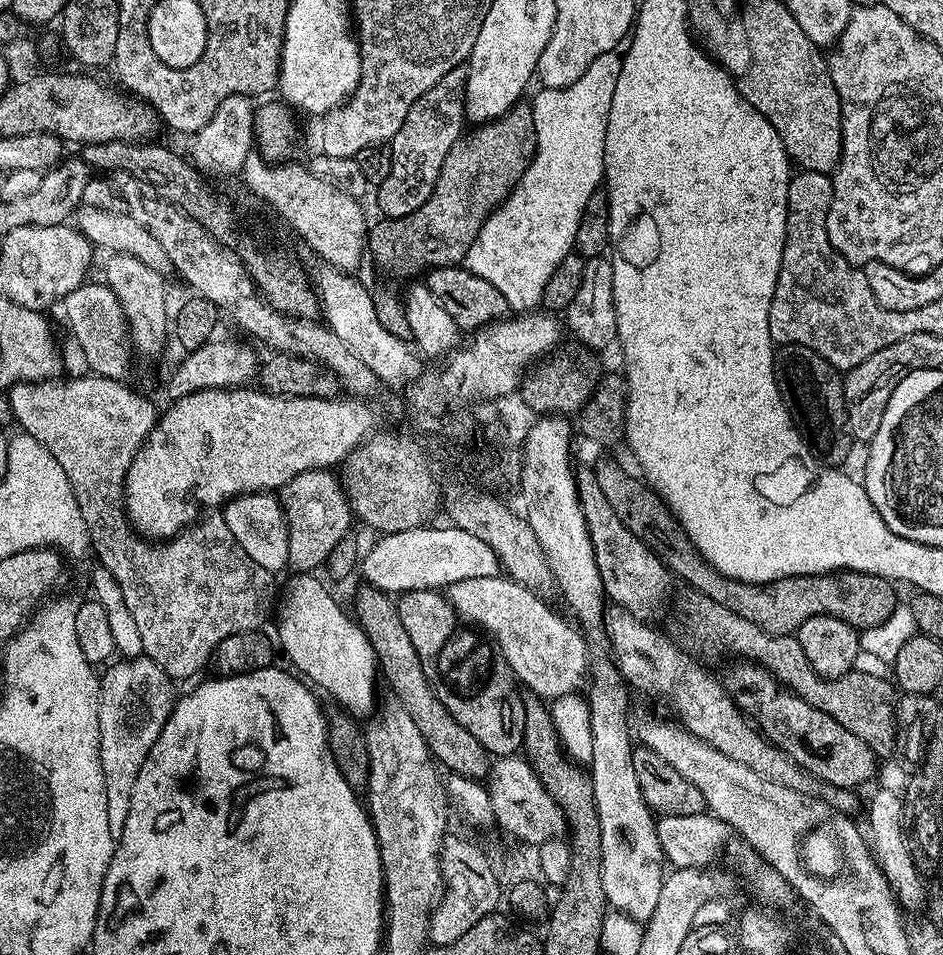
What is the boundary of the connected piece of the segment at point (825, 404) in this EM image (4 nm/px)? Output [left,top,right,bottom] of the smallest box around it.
[772,344,854,465]

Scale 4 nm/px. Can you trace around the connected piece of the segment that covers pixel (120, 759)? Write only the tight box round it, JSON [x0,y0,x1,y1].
[98,655,178,838]

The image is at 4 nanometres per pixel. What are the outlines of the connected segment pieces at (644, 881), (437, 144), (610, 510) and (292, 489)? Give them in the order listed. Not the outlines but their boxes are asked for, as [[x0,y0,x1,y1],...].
[[590,643,666,922],[375,66,467,218],[576,467,674,621],[279,468,354,574]]

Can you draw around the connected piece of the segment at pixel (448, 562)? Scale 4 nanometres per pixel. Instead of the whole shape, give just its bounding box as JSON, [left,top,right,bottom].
[362,526,501,594]

